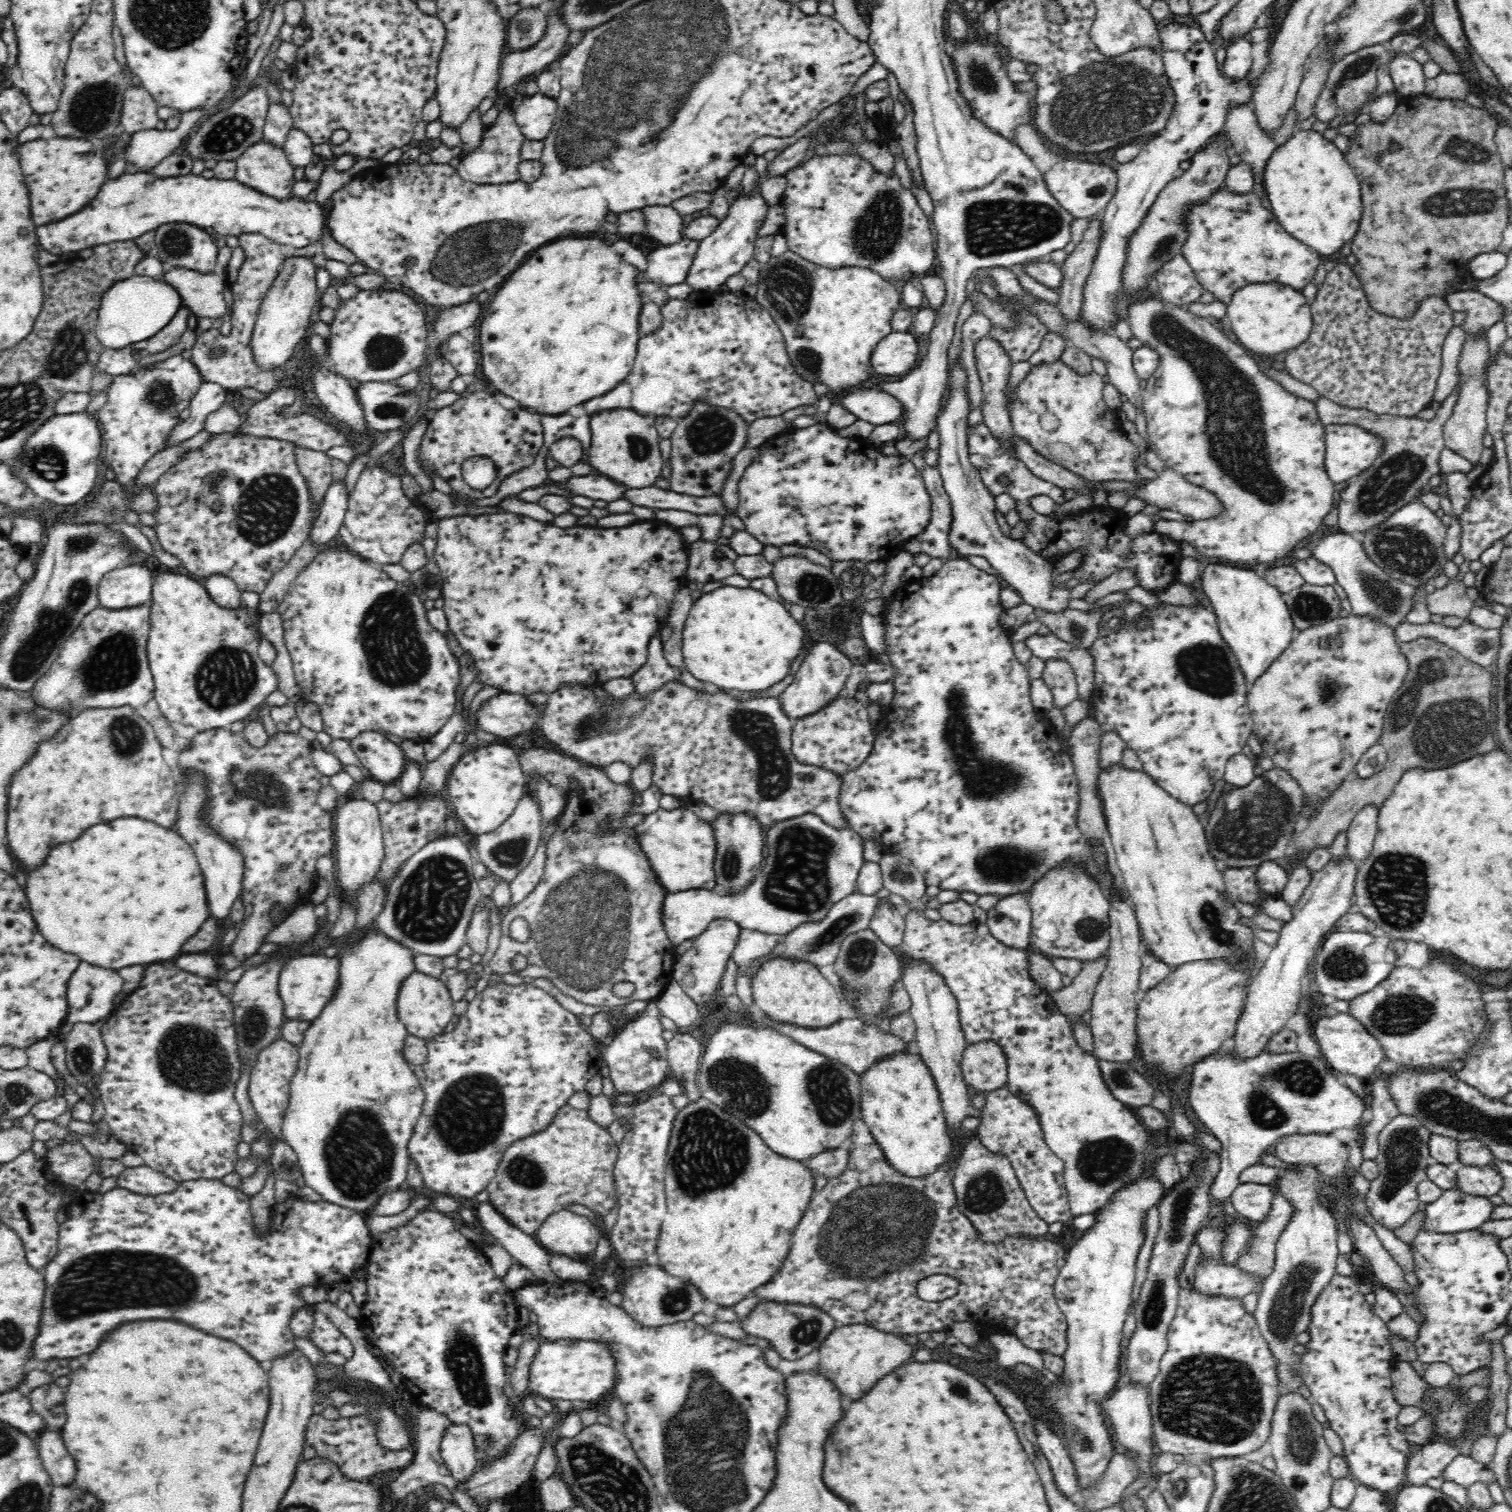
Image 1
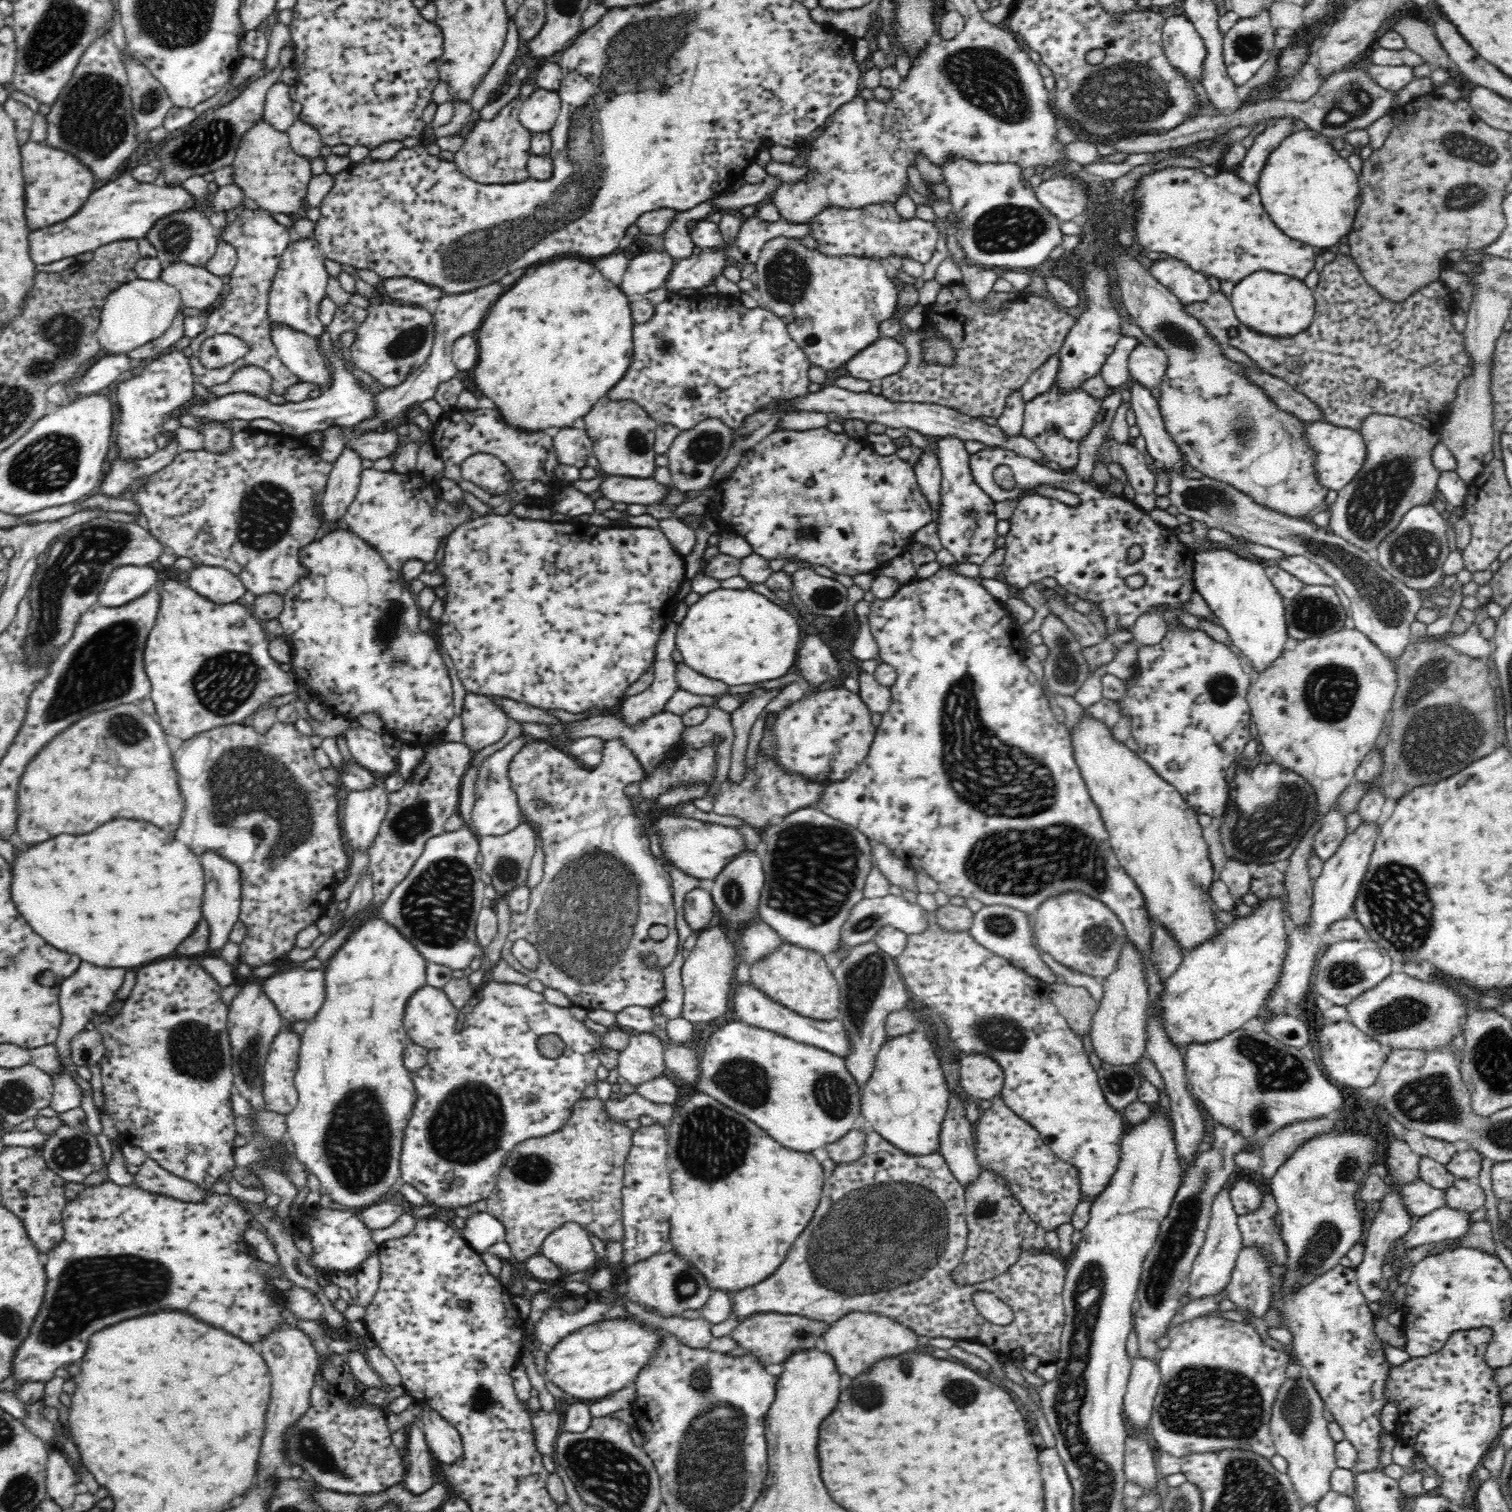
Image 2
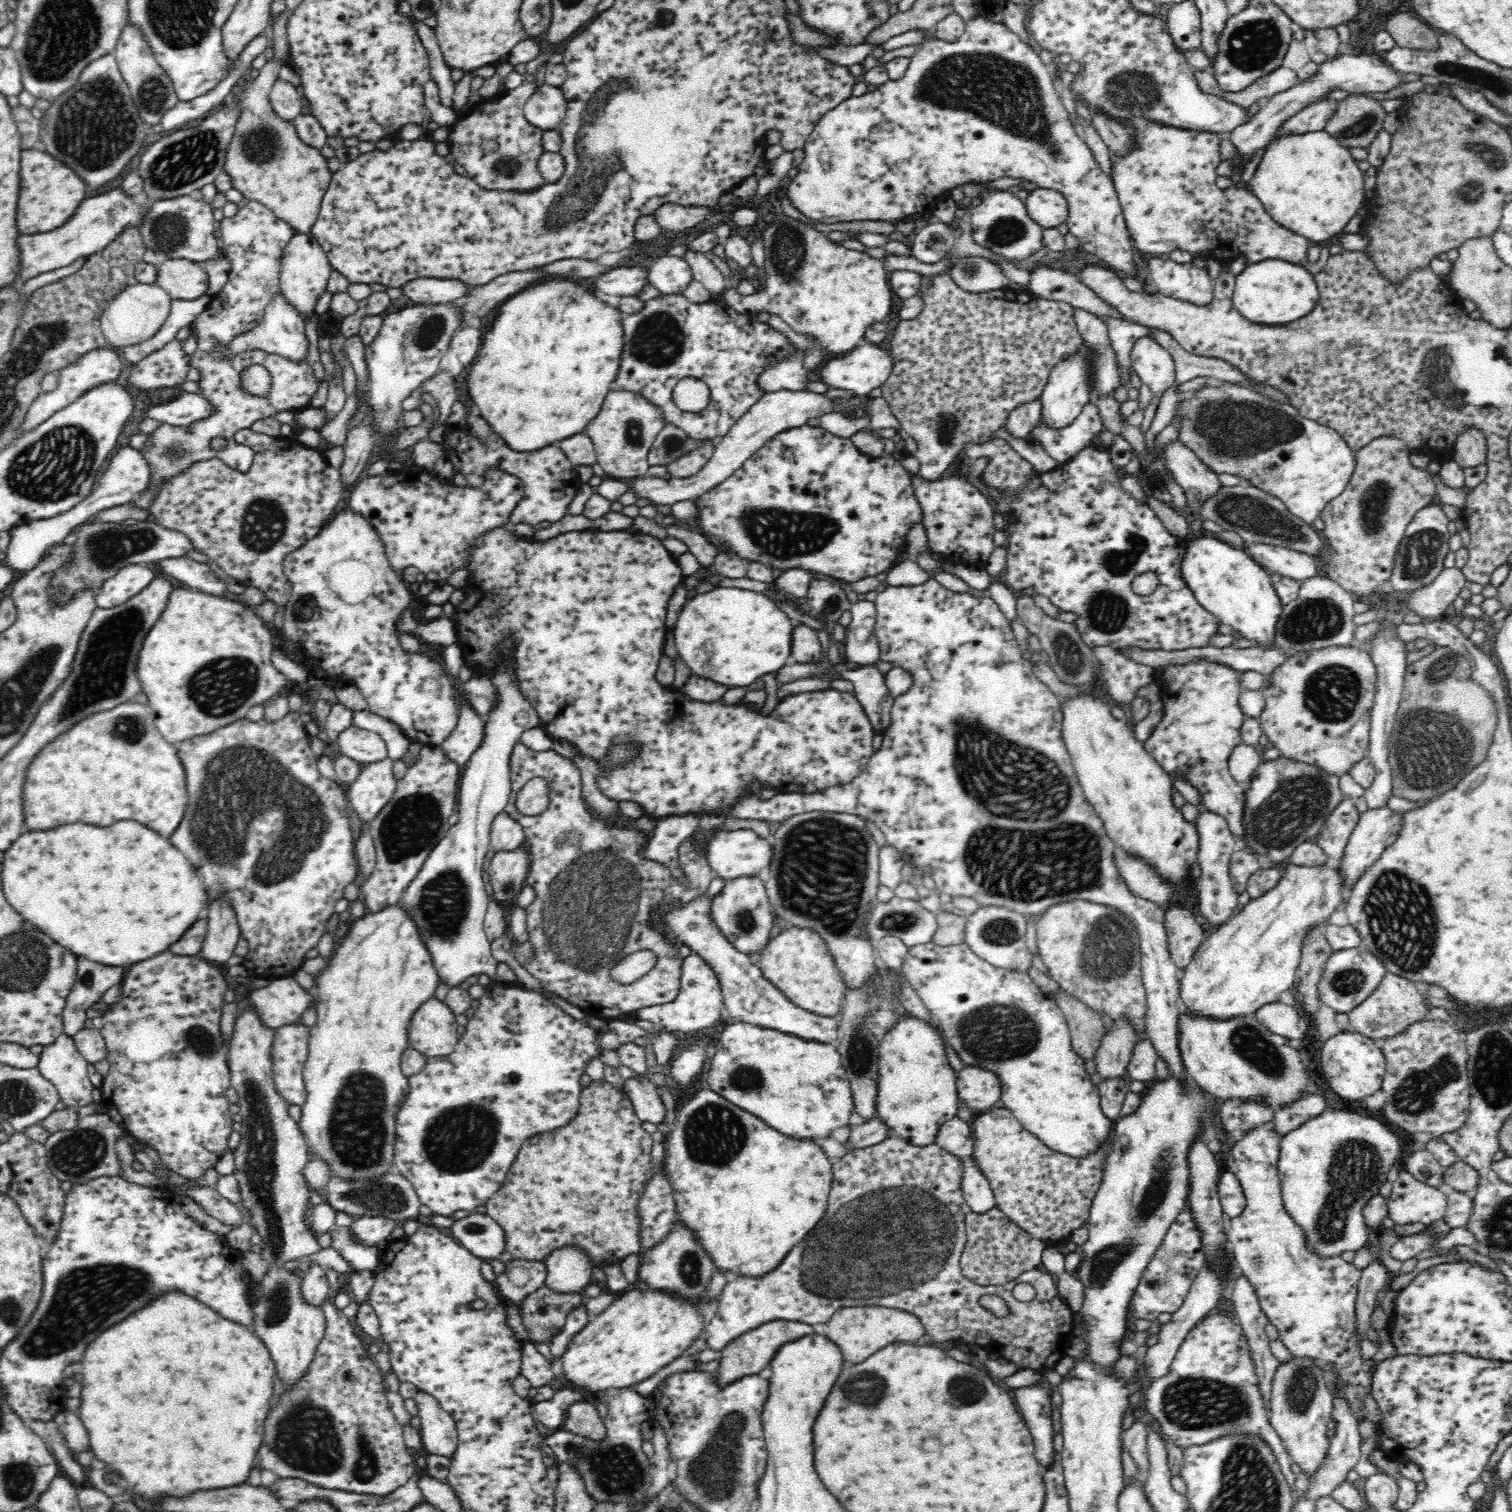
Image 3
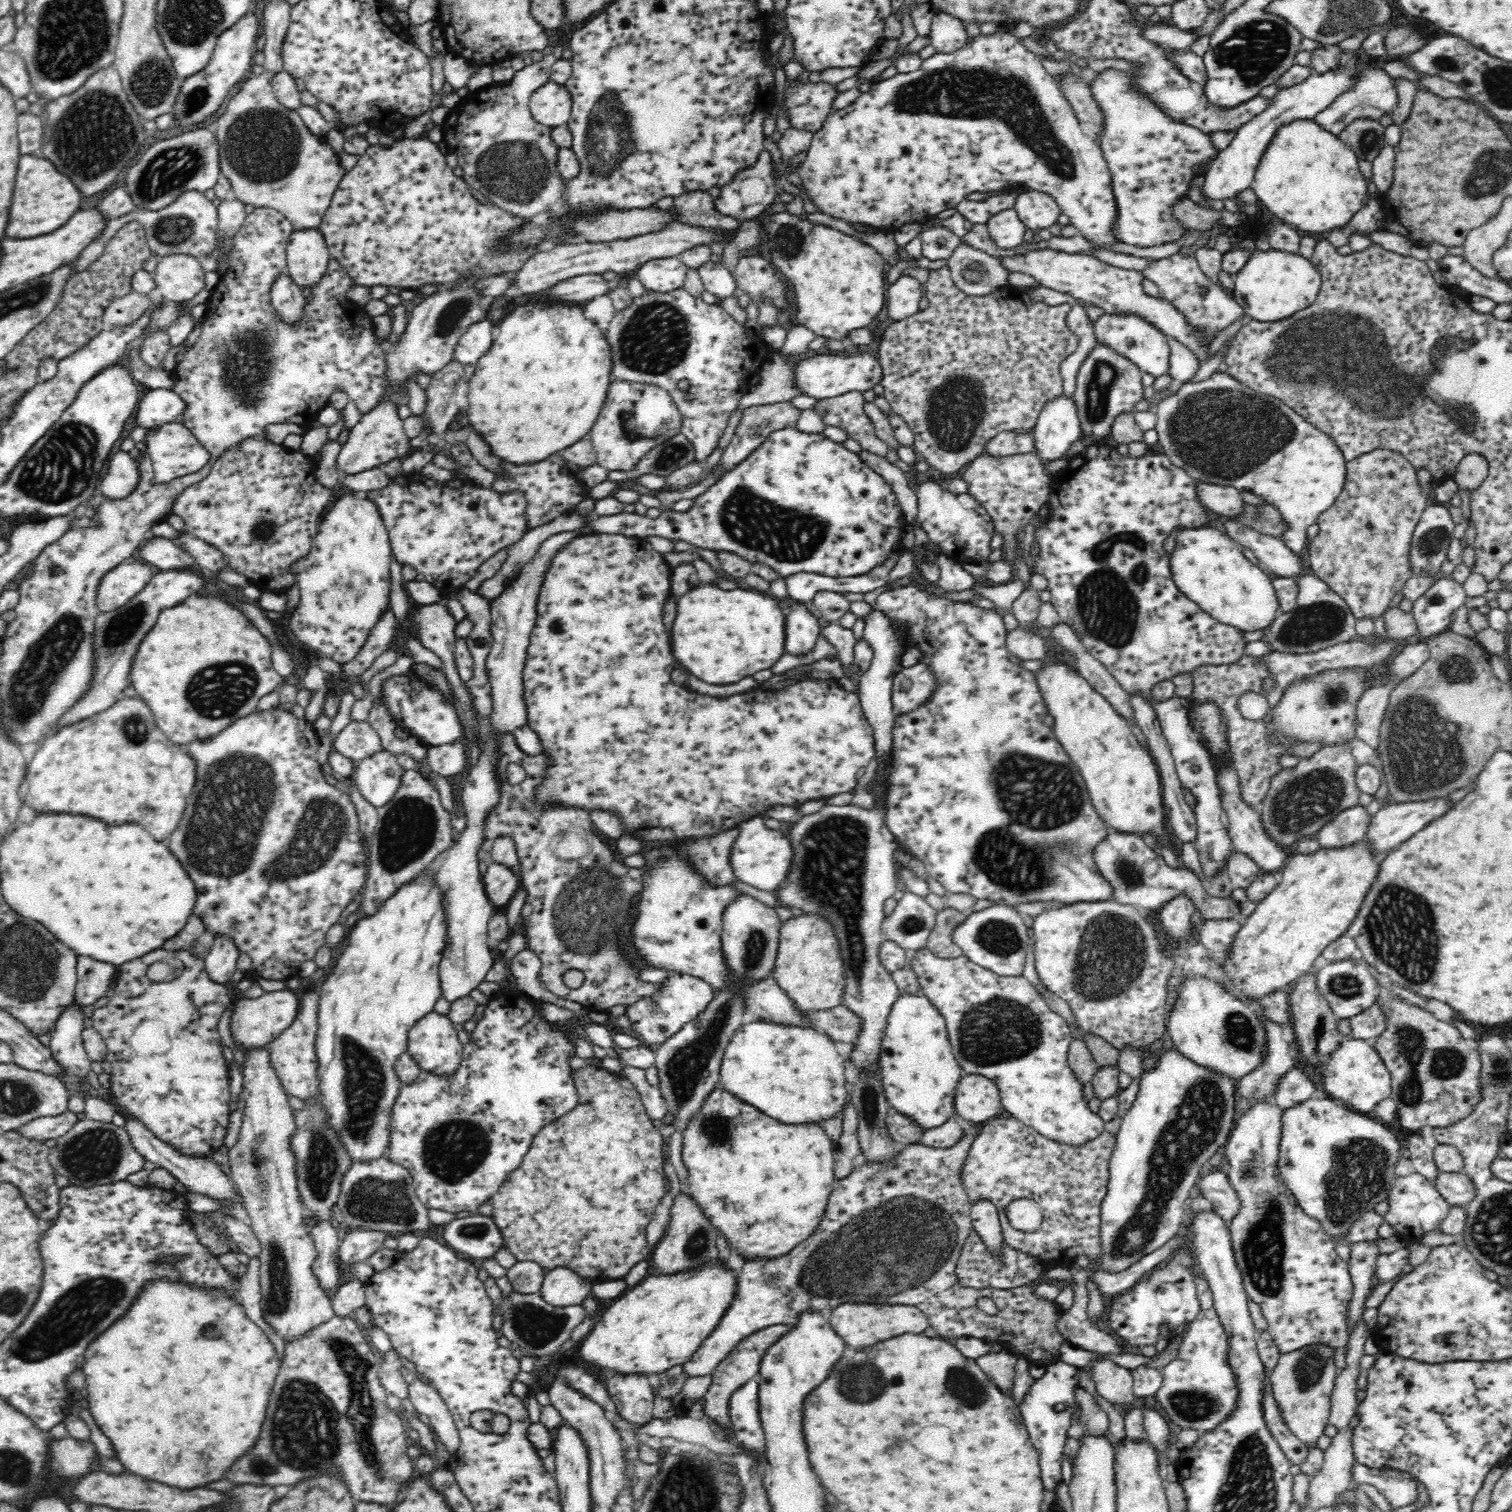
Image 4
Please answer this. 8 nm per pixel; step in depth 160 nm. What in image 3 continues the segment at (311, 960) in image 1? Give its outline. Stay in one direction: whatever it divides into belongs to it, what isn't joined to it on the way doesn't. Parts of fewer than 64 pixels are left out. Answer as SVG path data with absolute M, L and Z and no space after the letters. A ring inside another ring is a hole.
M290 975L274 979L264 988L254 989L249 998L264 1023L275 1029L299 1023L302 1014L316 1004L312 1000L314 996L300 988Z

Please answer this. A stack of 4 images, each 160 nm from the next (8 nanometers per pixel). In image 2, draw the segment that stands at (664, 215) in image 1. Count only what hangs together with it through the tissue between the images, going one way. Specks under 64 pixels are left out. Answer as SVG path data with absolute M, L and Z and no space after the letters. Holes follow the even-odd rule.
M708 199L688 210L674 213L670 226L662 234L666 253L675 259L684 259L693 256L695 244L692 243L690 237L691 224L706 219L712 212L714 210L712 204L710 204L710 199Z

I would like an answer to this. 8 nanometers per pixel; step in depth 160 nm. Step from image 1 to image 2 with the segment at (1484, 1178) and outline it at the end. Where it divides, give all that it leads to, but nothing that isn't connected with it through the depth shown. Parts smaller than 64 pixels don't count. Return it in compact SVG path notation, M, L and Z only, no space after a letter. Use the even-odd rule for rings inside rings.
M1457 1177L1454 1185L1445 1190L1446 1206L1457 1210L1468 1210L1474 1212L1484 1208L1486 1202L1486 1190L1472 1177Z

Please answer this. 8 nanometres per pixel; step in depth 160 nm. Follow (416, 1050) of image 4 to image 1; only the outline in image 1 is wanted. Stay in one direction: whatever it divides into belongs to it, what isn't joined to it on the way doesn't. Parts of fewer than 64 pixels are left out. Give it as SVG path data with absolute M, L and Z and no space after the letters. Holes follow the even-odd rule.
M414 969L401 981L396 997L397 1017L407 1028L409 1034L424 1040L434 1038L444 1032L444 1028L454 1016L453 1003L447 985L434 976L428 976L420 970Z

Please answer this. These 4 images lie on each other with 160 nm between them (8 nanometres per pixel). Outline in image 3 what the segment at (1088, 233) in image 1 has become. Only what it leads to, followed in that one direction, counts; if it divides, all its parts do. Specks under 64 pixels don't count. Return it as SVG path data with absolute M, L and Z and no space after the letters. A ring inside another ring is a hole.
M1036 397L1022 404L1016 405L1016 408L1009 414L1005 424L1008 434L1015 438L1031 440L1031 430L1034 423L1041 416L1042 399Z

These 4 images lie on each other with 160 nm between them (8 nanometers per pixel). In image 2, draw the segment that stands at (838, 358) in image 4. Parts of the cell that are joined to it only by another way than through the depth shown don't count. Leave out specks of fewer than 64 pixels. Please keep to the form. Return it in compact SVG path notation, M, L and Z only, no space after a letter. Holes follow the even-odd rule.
M880 337L876 342L873 342L865 348L855 359L850 360L848 364L848 373L857 382L859 379L866 379L869 382L878 380L887 376L899 374L903 371L904 366L910 361L907 345L898 337Z

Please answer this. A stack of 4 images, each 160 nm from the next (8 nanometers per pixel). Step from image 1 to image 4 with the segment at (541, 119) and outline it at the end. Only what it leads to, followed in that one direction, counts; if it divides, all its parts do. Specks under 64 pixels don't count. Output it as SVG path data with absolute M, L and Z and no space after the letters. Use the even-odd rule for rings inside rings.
M550 81L531 94L528 108L537 123L553 129L570 120L571 104L565 85Z

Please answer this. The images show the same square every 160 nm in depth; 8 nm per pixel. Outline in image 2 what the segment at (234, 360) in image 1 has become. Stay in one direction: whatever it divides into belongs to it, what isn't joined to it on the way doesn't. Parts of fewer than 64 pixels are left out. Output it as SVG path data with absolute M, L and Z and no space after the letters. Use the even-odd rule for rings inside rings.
M246 209L239 212L236 220L229 226L226 225L219 233L226 242L236 248L238 261L230 274L230 291L224 298L224 304L221 304L216 312L208 318L204 332L190 340L189 346L194 353L189 358L189 362L195 382L200 382L206 388L212 388L218 384L226 384L232 378L232 374L240 370L256 367L256 369L269 374L270 392L281 395L290 386L297 384L299 380L280 362L278 351L274 348L267 304L282 254L293 241L291 232L286 225L283 225L283 219L270 215L270 211ZM216 334L230 334L239 338L249 348L246 356L226 367L214 369L204 367L199 359L201 344Z

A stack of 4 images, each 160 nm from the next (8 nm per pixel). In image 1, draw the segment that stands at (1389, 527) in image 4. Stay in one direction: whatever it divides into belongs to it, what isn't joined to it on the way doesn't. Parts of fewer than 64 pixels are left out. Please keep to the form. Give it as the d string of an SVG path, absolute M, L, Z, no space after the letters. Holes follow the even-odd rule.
M1459 380L1451 393L1440 403L1432 420L1419 419L1416 416L1376 414L1369 410L1343 407L1324 397L1314 400L1320 421L1326 426L1346 423L1363 425L1364 428L1380 433L1387 440L1387 448L1384 448L1379 460L1350 479L1350 486L1340 492L1337 524L1341 532L1348 534L1356 531L1364 532L1367 528L1378 524L1402 506L1416 501L1421 490L1426 488L1427 480L1440 474L1440 454L1445 447L1442 438L1443 424L1454 412L1460 388L1462 385Z

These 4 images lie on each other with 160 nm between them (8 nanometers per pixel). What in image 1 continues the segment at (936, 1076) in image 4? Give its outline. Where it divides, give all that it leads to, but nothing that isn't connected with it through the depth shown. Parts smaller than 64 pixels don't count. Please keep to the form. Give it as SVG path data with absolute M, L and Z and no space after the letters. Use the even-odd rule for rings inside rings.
M916 1051L890 1056L876 1063L860 1077L862 1118L882 1151L885 1162L908 1179L923 1179L924 1176L940 1170L952 1155L952 1136L948 1133L941 1098L934 1079Z

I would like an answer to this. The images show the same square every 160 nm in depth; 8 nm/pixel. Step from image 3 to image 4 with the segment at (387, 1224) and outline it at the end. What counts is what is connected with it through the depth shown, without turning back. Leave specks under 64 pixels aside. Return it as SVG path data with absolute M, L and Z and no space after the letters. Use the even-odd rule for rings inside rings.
M349 1227L337 1252L340 1267L366 1262L372 1254L385 1247L384 1241L388 1236L390 1234L382 1230Z

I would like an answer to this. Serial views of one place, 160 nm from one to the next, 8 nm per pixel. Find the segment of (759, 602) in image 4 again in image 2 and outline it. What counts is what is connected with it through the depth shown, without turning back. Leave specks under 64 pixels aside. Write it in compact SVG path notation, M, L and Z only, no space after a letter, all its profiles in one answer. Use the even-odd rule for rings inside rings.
M720 587L702 596L688 610L682 624L677 626L675 643L677 649L682 652L684 662L694 672L712 680L722 680L728 686L748 686L780 678L794 666L800 648L800 630L794 616L772 600L768 600L766 596L746 588L732 590Z

